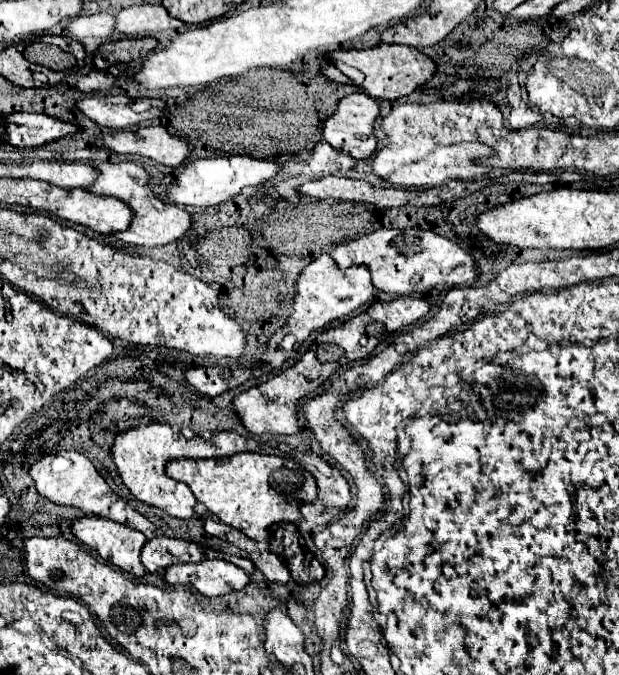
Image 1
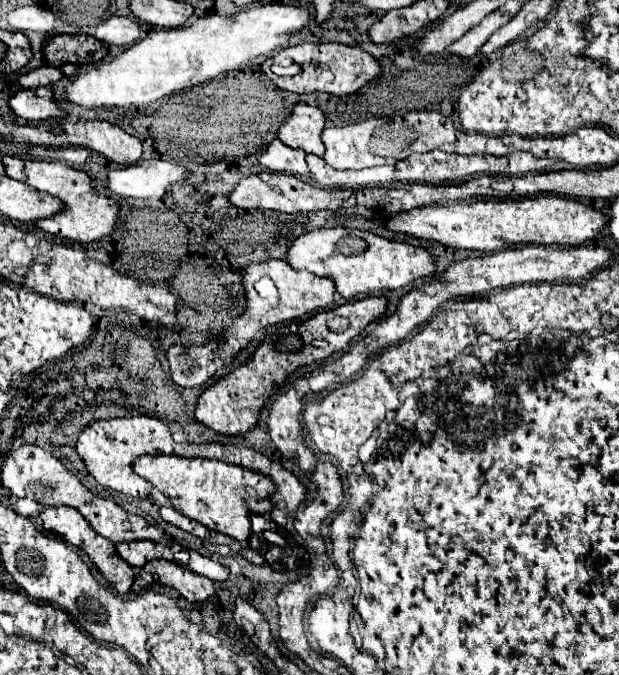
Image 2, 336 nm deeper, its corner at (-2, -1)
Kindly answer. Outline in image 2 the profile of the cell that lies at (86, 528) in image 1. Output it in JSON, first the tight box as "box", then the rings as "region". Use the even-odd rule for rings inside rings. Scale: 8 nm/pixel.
{"box":[40,507,136,595],"region":[[[46,507],[44,511],[40,511],[40,519],[42,519],[42,525],[46,531],[60,535],[64,541],[72,543],[74,547],[80,547],[92,559],[92,563],[98,567],[98,571],[104,575],[104,579],[110,581],[120,595],[126,595],[130,591],[130,587],[134,583],[134,575],[136,575],[134,569],[130,565],[126,565],[124,559],[118,559],[114,543],[100,537],[76,509],[72,509],[72,507]]]}

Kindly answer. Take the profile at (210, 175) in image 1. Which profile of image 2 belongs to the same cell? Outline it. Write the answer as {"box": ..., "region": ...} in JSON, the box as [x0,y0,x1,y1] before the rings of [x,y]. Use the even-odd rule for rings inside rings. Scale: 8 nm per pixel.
{"box":[106,159,188,199],"region":[[[140,159],[124,169],[112,169],[106,177],[106,187],[120,197],[160,199],[174,183],[184,183],[188,171],[182,165],[164,159]]]}

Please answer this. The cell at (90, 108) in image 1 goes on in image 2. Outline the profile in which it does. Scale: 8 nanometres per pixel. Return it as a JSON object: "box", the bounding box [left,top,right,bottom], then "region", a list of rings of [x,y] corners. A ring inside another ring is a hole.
{"box":[8,87,64,121],"region":[[[50,87],[20,89],[8,99],[8,105],[18,117],[28,121],[46,121],[46,119],[64,117],[64,111],[60,111],[52,99]]]}

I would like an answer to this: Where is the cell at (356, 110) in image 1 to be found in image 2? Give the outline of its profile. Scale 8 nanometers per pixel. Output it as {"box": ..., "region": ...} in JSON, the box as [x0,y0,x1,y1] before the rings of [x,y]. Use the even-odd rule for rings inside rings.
{"box":[278,103,324,157],"region":[[[296,103],[290,115],[280,125],[278,139],[292,149],[302,149],[306,153],[322,157],[324,151],[320,139],[322,129],[324,129],[324,113],[318,107]]]}

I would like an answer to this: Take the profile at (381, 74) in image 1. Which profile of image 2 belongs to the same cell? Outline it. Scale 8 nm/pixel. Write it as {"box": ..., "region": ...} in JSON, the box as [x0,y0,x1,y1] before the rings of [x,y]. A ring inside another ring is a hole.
{"box":[262,43,380,97],"region":[[[304,43],[304,45],[288,47],[280,55],[276,55],[274,59],[264,61],[262,71],[266,73],[266,77],[272,79],[272,83],[278,89],[288,89],[292,93],[322,91],[322,93],[330,93],[330,95],[336,95],[336,97],[344,97],[344,95],[350,95],[350,93],[358,91],[360,87],[364,87],[374,77],[378,77],[380,75],[380,65],[372,55],[364,53],[358,47],[348,47],[348,45],[338,45],[338,43],[326,43],[326,45],[306,45]],[[292,61],[302,67],[302,71],[294,77],[278,77],[270,71],[272,63],[292,65]]]}

